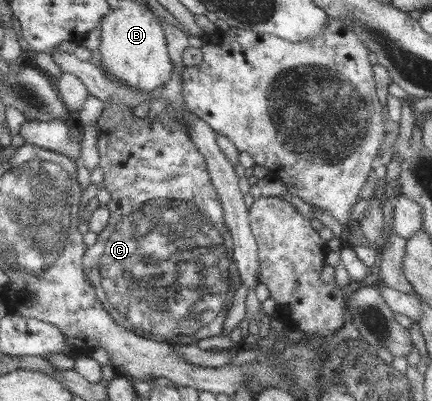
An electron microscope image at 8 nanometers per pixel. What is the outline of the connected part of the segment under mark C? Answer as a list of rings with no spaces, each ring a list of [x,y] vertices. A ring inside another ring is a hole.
[[[105,102],[100,116],[96,119],[97,132],[95,147],[99,157],[95,167],[95,177],[98,183],[109,192],[109,201],[106,208],[109,210],[109,223],[96,234],[96,241],[91,248],[87,248],[83,257],[83,269],[85,278],[95,289],[96,299],[111,315],[112,320],[122,329],[132,330],[136,335],[142,335],[145,339],[156,342],[166,342],[169,345],[195,344],[203,338],[215,337],[222,333],[225,320],[229,314],[229,307],[236,297],[239,277],[235,260],[232,257],[232,235],[224,224],[223,206],[212,184],[203,155],[199,152],[190,138],[185,124],[180,122],[180,115],[169,108],[163,108],[156,112],[156,117],[137,118],[133,116],[132,108],[125,104],[112,104]]]

